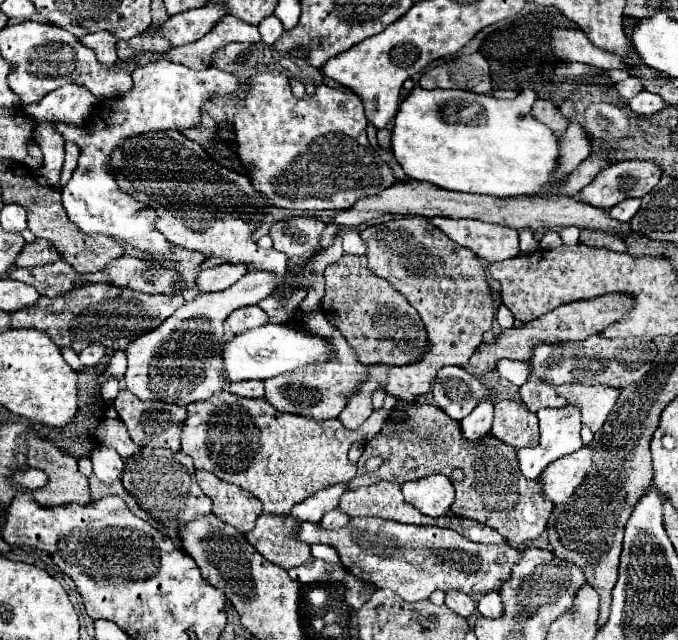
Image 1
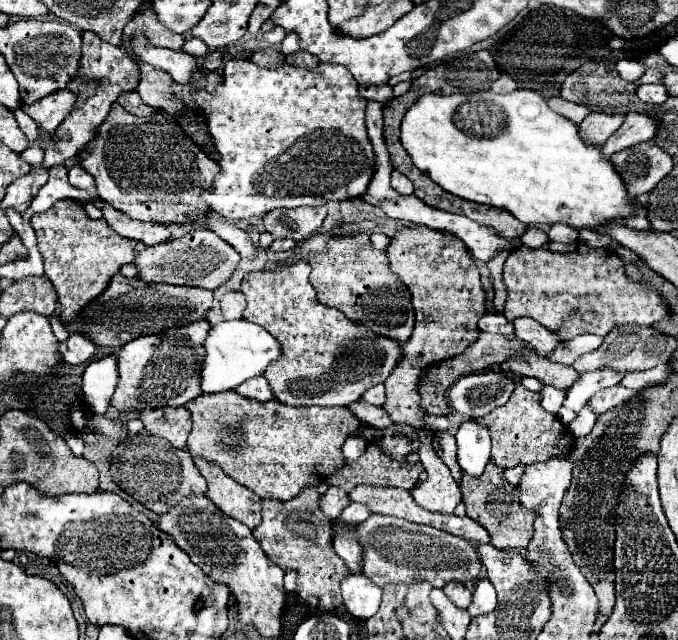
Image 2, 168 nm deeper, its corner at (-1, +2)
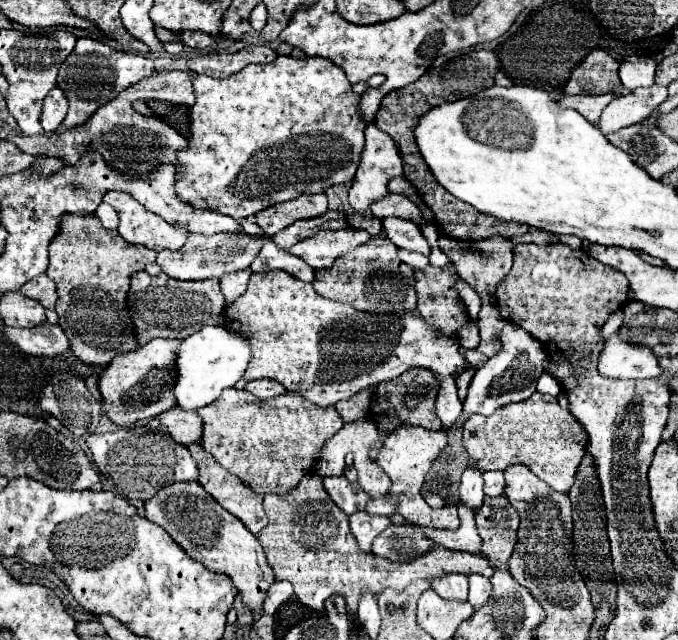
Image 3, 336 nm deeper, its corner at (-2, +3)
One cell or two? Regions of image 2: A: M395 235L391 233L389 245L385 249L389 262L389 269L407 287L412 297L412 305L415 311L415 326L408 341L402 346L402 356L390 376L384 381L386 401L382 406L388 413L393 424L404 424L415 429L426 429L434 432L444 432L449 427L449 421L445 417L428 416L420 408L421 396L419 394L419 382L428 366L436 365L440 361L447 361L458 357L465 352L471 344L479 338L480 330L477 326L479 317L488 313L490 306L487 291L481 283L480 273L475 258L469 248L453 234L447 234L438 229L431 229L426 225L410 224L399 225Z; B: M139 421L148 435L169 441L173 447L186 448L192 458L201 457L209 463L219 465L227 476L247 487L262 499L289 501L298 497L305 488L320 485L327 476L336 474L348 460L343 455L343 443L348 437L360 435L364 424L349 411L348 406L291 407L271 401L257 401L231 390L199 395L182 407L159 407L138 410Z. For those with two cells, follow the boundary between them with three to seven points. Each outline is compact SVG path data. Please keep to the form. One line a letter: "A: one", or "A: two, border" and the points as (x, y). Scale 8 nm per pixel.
A: one
B: two, border (184, 405), (191, 416), (191, 428), (186, 437), (186, 447)

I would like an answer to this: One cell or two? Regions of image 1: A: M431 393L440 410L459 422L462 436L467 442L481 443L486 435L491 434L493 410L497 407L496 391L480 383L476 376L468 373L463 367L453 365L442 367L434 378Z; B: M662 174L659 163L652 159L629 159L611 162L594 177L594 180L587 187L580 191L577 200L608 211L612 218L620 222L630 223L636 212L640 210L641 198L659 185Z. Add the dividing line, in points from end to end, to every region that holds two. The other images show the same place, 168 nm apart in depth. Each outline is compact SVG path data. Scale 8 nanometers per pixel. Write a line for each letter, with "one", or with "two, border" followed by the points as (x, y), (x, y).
A: two, border (495, 403), (490, 400), (482, 400), (459, 422)
B: two, border (640, 198), (628, 197), (621, 200), (609, 212)

